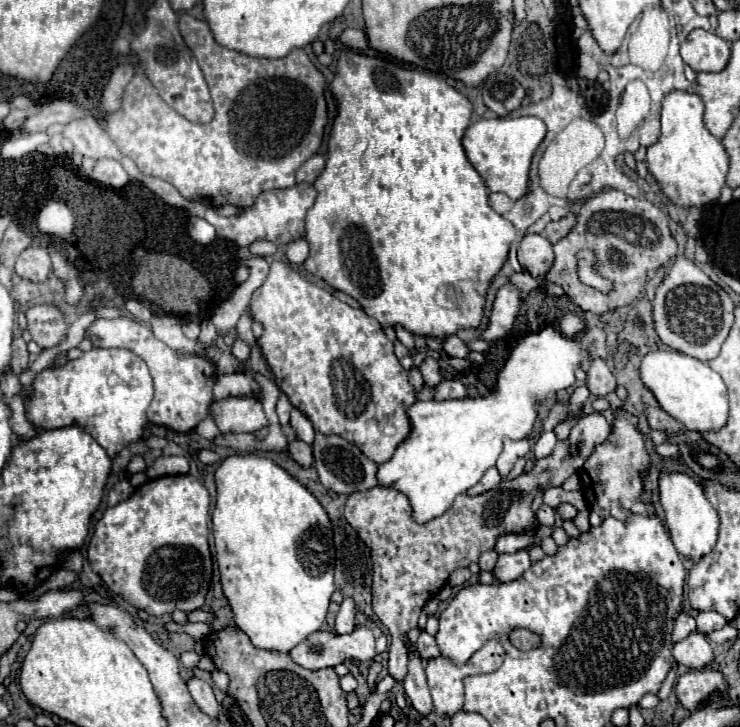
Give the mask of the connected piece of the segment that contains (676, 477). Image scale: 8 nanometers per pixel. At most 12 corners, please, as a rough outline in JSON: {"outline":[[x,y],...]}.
{"outline":[[660,476],[678,554],[710,554],[718,514],[694,476]]}

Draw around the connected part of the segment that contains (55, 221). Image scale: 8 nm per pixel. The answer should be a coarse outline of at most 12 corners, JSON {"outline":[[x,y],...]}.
{"outline":[[48,200],[38,214],[44,234],[66,240],[74,228],[72,210]]}

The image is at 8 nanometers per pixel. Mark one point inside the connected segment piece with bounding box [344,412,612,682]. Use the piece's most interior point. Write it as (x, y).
(410, 561)

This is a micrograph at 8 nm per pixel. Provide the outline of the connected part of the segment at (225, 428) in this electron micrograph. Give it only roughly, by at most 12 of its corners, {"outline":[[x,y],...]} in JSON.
{"outline":[[258,398],[220,400],[212,416],[222,434],[268,426]]}

